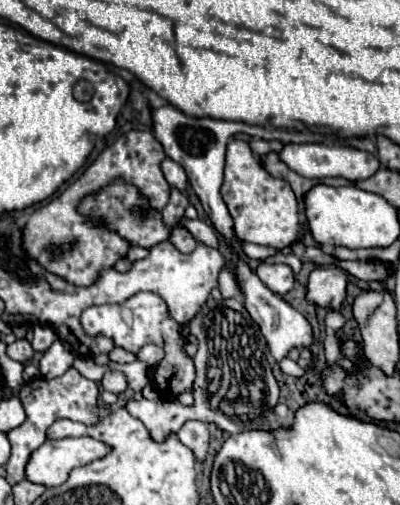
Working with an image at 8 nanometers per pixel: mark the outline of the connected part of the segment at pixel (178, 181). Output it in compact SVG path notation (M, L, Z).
M169 157L163 161L161 167L163 167L163 175L165 175L167 183L169 183L171 187L179 189L181 193L185 193L185 191L187 191L187 175L185 175L183 167L181 167L179 163L171 161Z

